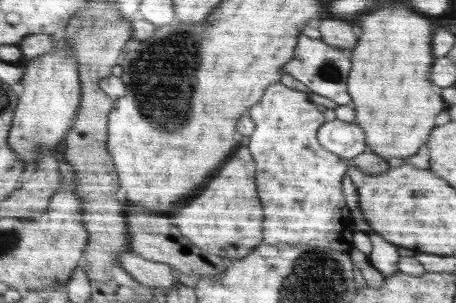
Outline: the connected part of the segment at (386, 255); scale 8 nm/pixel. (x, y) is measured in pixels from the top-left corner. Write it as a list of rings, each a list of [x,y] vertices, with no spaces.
[[[372,228],[371,231],[365,231],[369,235],[369,240],[372,243],[372,251],[368,255],[370,265],[383,273],[385,277],[395,276],[400,273],[398,262],[400,255],[398,246],[385,241],[379,233]]]

